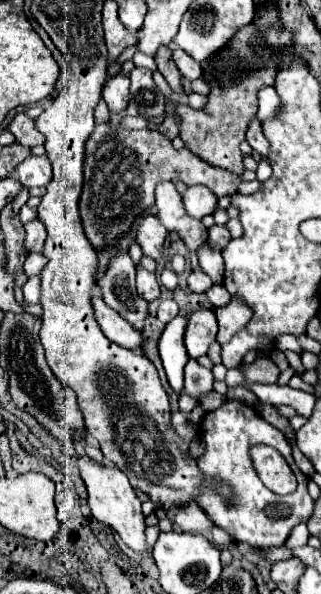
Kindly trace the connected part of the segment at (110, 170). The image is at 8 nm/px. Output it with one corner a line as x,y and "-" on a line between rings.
112,121
96,123
94,131
90,133
84,149
84,187
80,195
80,217
82,217
82,227
84,233
88,235
90,245
96,251
102,251
106,247
116,247
122,237
128,235
132,223
136,217
140,217
146,209
154,205
154,187
160,181
184,181
186,185
206,185
212,189
218,197
224,195
234,195
240,185
240,175
234,175
226,169
216,169
208,163
204,163
200,157
196,157
188,149
176,151
166,135
162,135
156,129
126,129
120,123
112,125

